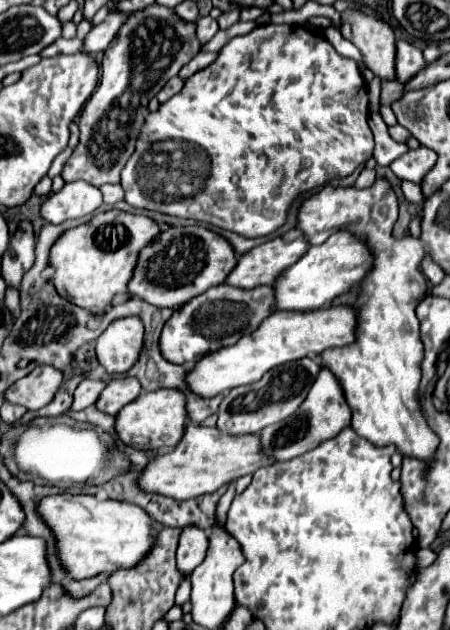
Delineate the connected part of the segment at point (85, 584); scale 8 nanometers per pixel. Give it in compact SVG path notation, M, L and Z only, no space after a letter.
M106 576L100 578L88 578L88 580L70 580L64 584L64 590L70 598L84 598L88 596L100 582L104 582Z

